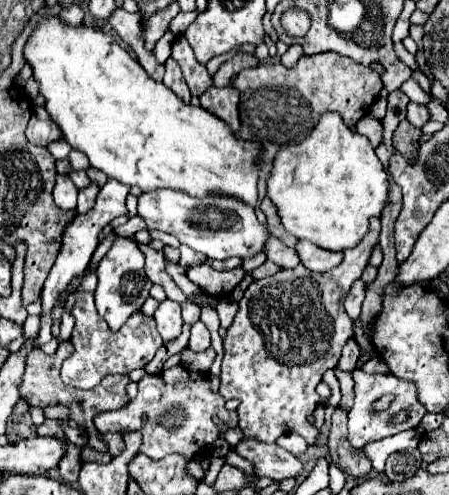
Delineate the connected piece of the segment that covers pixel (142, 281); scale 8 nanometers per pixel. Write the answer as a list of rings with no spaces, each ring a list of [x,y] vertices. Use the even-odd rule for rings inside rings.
[[[118,237],[112,245],[112,249],[104,255],[104,259],[98,265],[98,287],[94,291],[96,309],[106,319],[106,323],[112,327],[112,331],[118,331],[126,319],[140,311],[144,301],[148,299],[148,291],[152,287],[152,281],[144,273],[144,255],[138,249],[136,241]]]

